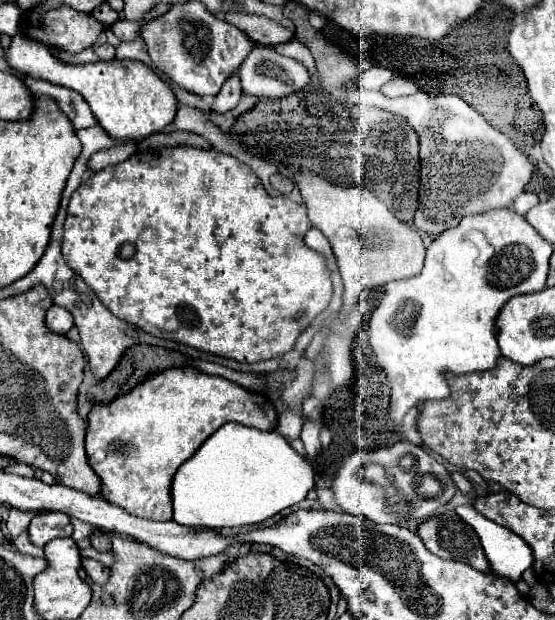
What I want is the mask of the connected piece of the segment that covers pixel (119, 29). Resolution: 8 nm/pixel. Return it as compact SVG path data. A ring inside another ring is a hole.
M115 21L115 23L111 25L111 31L113 31L113 35L117 35L121 41L129 41L129 39L135 37L137 25L131 23L131 21Z

